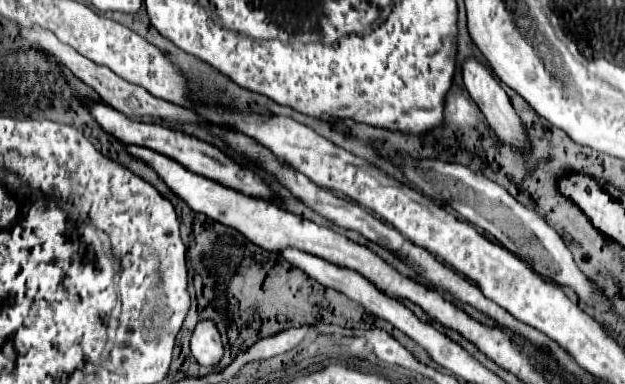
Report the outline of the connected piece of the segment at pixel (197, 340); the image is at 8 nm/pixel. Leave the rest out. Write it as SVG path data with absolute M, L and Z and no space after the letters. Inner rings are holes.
M200 320L196 324L192 340L190 340L190 348L192 348L194 358L202 366L206 366L206 368L218 366L224 348L222 348L220 332L218 332L214 320Z

